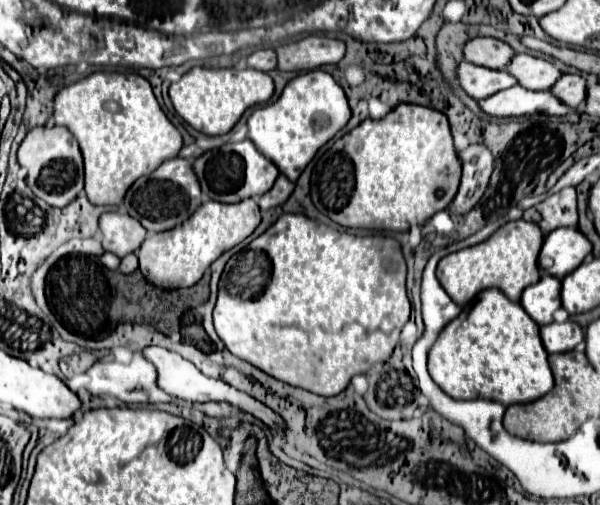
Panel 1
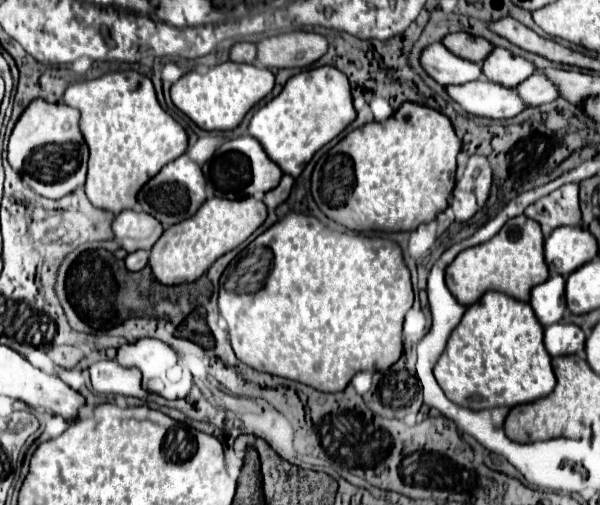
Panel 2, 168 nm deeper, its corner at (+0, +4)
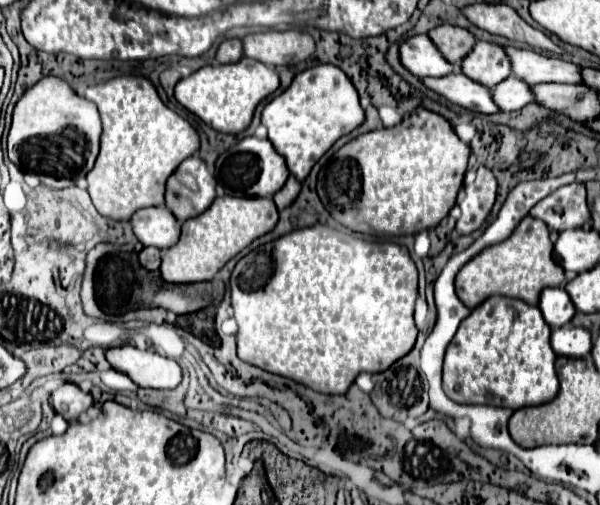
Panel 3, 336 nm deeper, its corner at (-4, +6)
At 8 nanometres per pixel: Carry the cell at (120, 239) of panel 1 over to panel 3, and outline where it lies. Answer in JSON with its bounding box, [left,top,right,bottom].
[130,206,180,250]

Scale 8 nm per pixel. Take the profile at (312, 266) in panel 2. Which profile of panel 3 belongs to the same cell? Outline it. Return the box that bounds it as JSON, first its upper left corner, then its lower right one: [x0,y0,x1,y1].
[230,224,418,394]

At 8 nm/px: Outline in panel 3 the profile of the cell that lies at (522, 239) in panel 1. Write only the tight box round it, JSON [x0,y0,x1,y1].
[456,216,566,310]

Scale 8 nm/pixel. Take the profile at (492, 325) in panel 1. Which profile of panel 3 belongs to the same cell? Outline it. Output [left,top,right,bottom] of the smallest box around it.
[442,296,558,410]

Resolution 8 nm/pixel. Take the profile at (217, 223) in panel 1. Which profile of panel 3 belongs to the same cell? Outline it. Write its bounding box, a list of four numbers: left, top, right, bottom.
[162,196,278,282]

